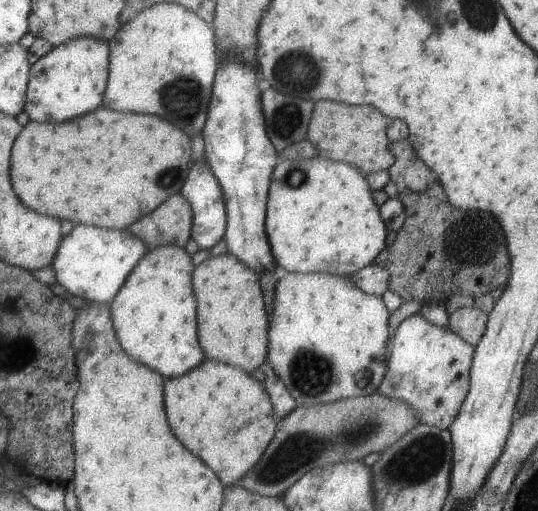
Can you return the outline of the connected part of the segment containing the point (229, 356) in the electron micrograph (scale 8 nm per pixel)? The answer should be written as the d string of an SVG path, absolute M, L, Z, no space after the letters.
M226 252L196 264L191 284L197 302L197 336L203 356L245 372L261 367L268 349L268 318L258 274Z

